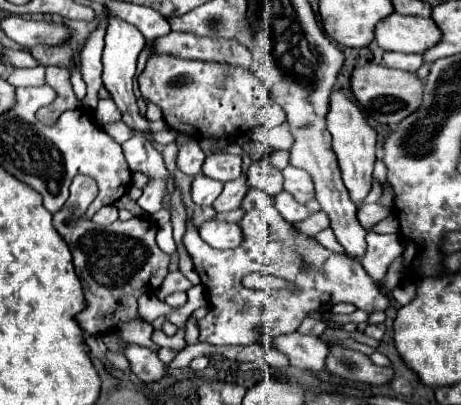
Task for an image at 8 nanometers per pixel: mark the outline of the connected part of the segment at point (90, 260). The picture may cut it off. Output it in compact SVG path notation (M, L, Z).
M77 175L73 179L71 195L65 207L53 215L53 225L67 241L73 253L75 273L83 283L87 307L77 315L77 321L87 335L117 331L123 323L141 319L137 311L137 299L141 293L155 293L169 273L169 257L155 241L157 225L153 221L133 217L129 221L115 221L109 227L99 227L93 221L83 219L95 195L97 187L93 179Z

